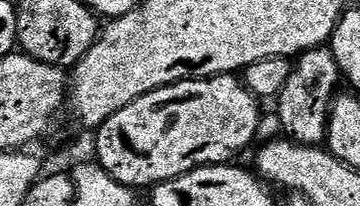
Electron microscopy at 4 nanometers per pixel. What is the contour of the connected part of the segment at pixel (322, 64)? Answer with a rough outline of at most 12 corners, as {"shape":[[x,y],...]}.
{"shape":[[307,49],[276,99],[287,138],[321,146],[339,92],[336,55]]}

